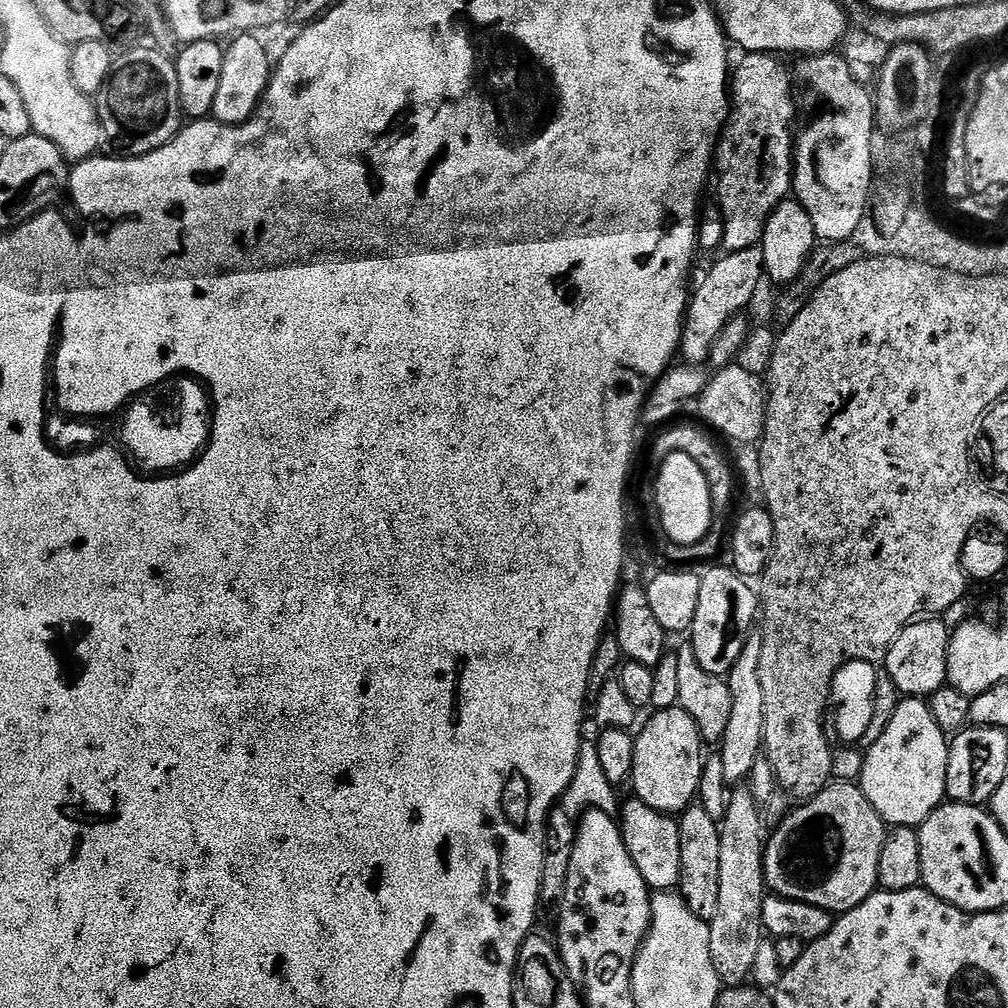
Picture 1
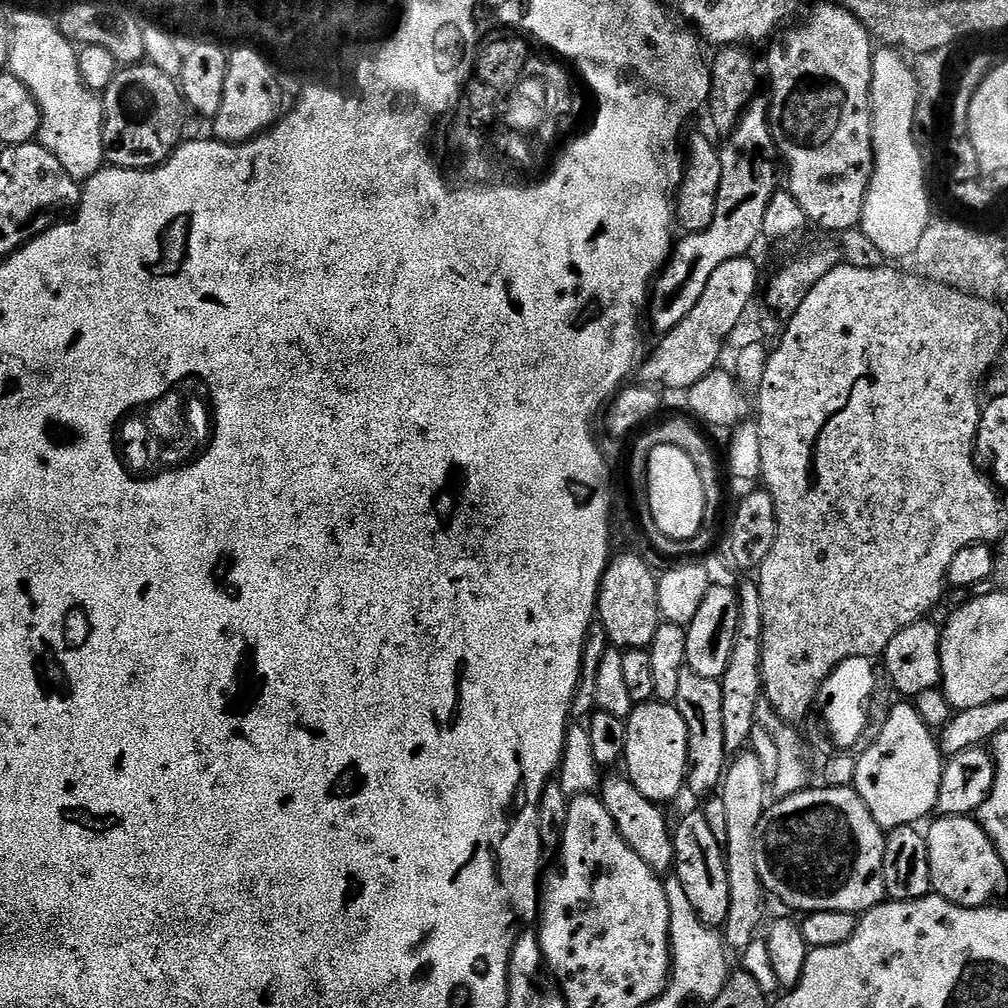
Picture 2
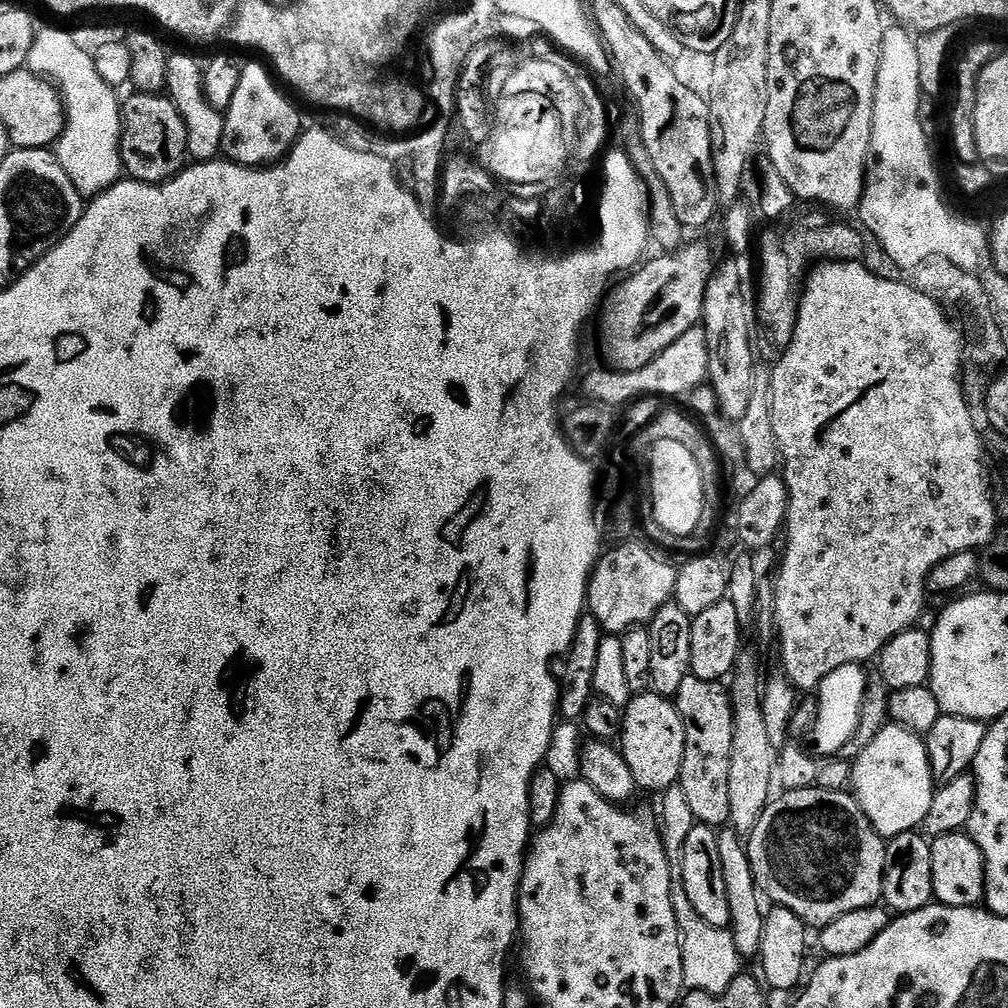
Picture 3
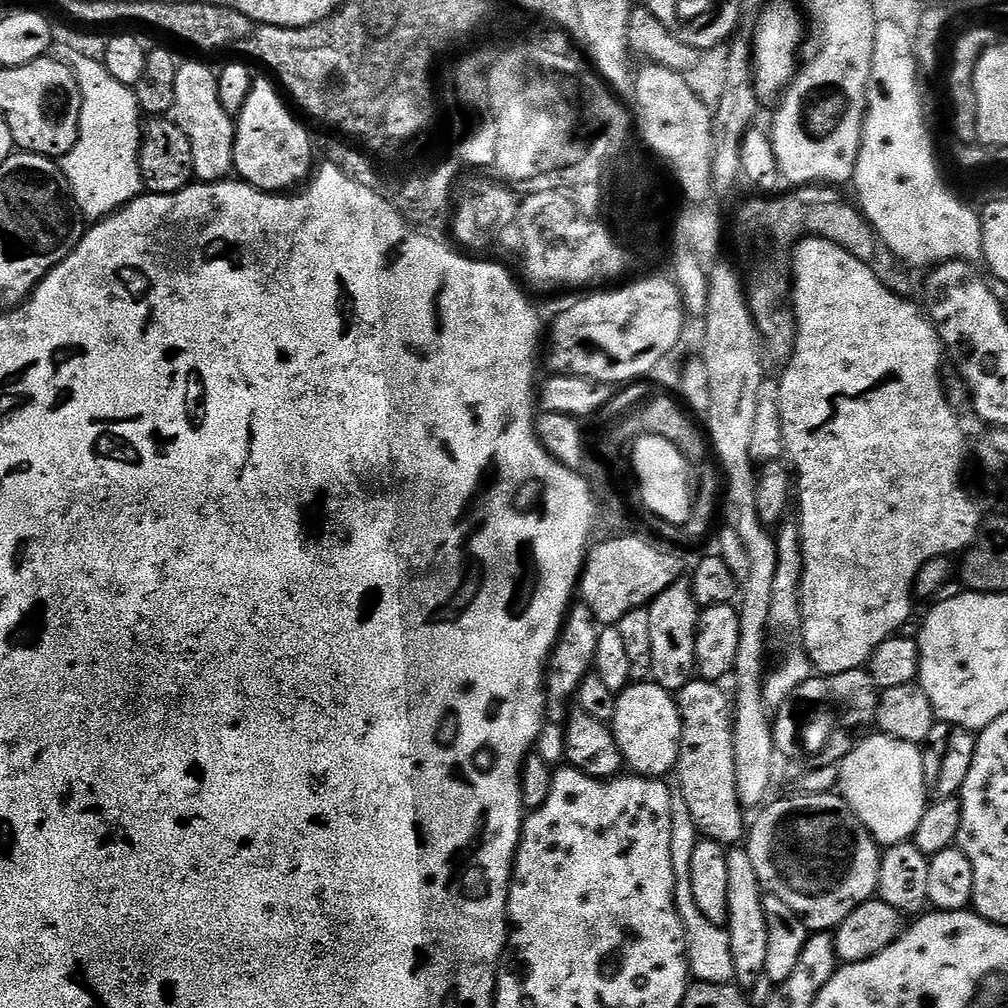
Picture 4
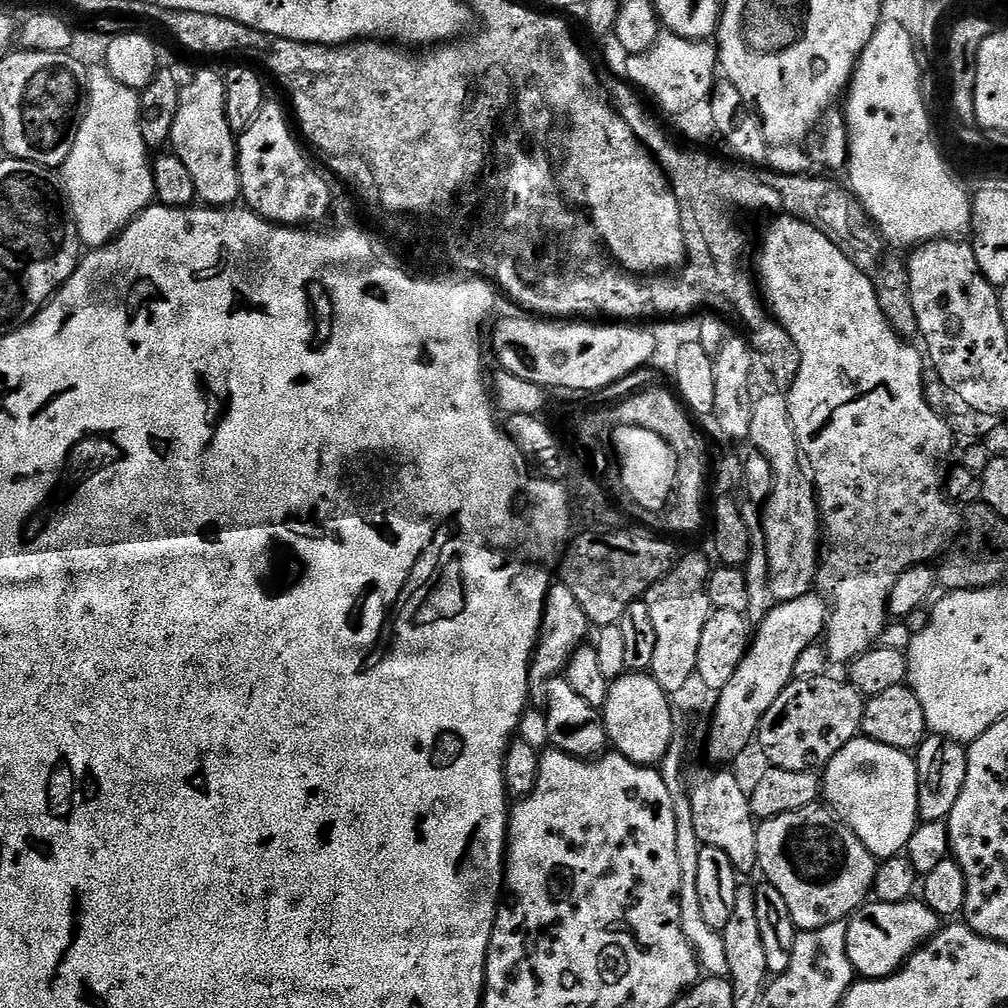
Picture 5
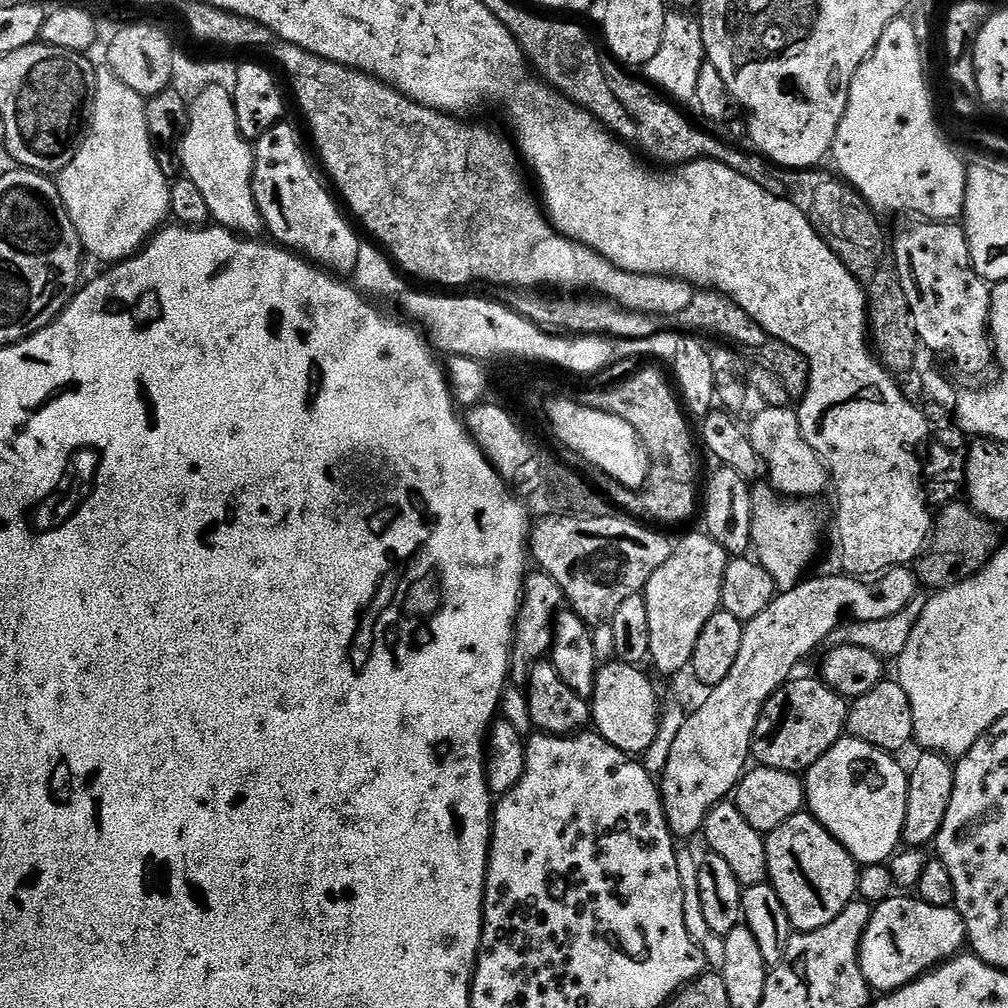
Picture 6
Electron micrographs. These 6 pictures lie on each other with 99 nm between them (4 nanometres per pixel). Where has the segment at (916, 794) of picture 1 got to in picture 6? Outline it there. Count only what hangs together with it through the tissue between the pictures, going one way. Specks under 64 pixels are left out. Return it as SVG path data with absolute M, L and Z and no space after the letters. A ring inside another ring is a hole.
M845 735L806 773L806 808L856 859L857 865L891 861L902 844L908 801L906 768L891 752Z

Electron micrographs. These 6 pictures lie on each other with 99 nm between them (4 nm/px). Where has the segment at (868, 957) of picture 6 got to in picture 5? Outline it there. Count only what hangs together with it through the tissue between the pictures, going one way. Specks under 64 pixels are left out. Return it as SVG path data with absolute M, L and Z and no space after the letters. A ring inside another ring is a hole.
M916 898L893 904L868 902L852 913L847 926L846 950L853 969L865 980L880 980L898 971L940 931L942 917Z

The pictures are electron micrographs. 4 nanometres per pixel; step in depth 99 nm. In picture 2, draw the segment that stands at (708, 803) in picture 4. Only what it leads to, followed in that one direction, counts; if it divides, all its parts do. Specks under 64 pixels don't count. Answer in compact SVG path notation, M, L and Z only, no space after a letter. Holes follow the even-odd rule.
M686 670L678 682L678 694L674 703L678 714L682 714L682 718L686 722L686 730L688 731L687 791L689 793L692 791L696 796L705 795L704 797L707 797L719 789L724 779L725 771L730 763L730 753L726 750L726 742L722 734L722 686L720 685L720 681L702 678L702 674L694 674Z

